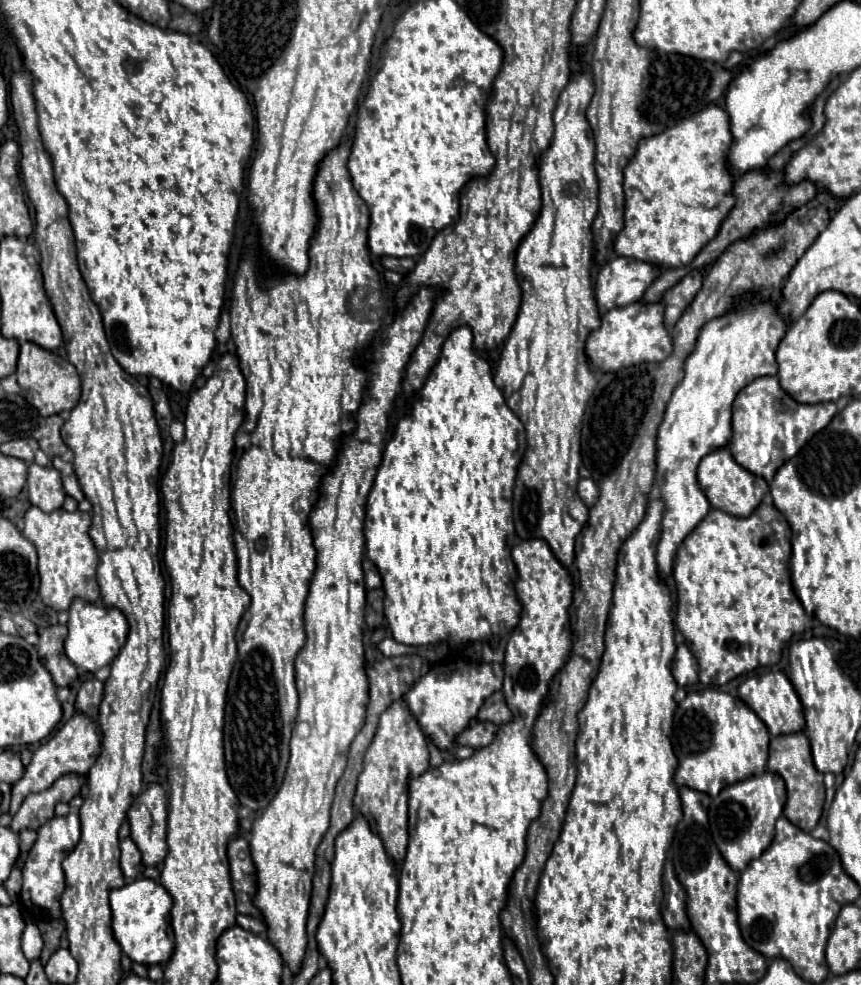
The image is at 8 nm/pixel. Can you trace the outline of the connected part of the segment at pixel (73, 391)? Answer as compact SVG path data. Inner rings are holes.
M25 342L19 352L19 362L17 362L17 382L23 390L23 396L31 406L37 408L41 416L53 416L63 410L73 410L75 404L79 402L81 396L81 378L75 366L61 356L33 344Z

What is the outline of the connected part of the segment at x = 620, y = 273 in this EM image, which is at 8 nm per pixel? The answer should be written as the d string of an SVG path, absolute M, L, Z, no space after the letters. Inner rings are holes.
M615 256L601 268L597 276L595 298L599 310L609 310L641 300L657 274L659 268L651 262Z

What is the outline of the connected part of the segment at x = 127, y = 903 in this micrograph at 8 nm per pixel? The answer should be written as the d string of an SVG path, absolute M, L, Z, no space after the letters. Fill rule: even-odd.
M139 878L125 884L121 890L111 890L109 900L113 912L113 934L121 950L139 964L159 964L169 960L169 952L173 952L173 928L169 924L173 898L169 892L151 878Z

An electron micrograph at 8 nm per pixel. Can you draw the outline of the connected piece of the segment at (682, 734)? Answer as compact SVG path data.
M699 690L689 692L683 702L679 702L673 722L673 750L679 760L679 768L675 772L675 784L687 786L699 792L705 792L709 796L717 796L721 788L741 782L751 776L761 776L767 766L767 748L769 748L769 730L765 730L765 724L761 718L739 698L729 696L727 692L719 690Z

